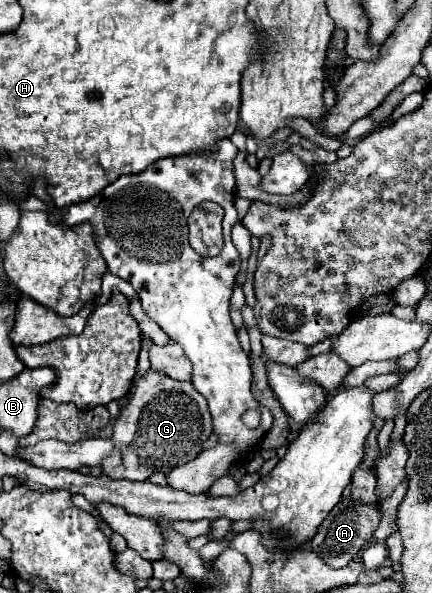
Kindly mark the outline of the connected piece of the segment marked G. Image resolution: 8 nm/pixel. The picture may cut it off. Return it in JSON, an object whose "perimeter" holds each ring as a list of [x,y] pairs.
{"perimeter":[[[153,368],[133,378],[133,394],[111,426],[111,442],[115,448],[103,458],[99,468],[113,480],[133,482],[145,482],[155,472],[169,474],[175,466],[187,464],[201,452],[203,442],[213,432],[207,400],[193,388],[193,384],[177,382]]]}

